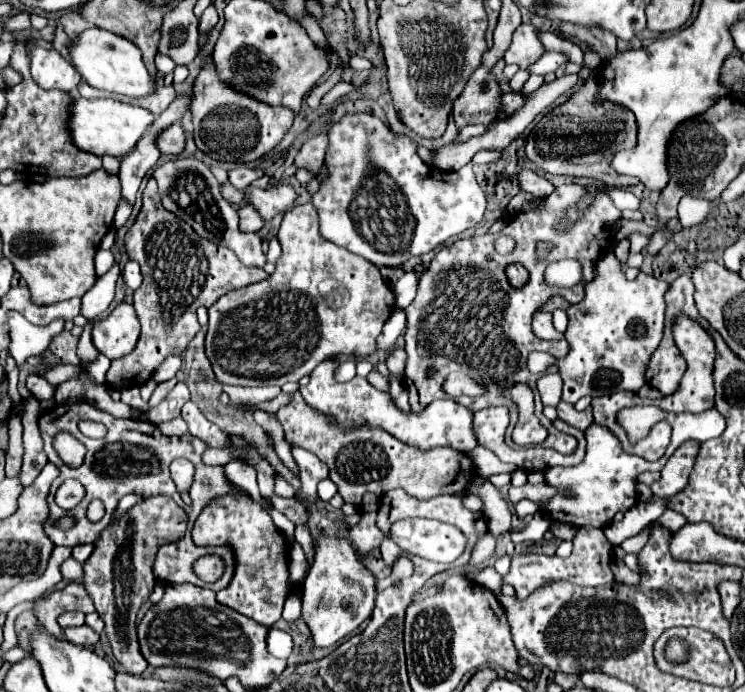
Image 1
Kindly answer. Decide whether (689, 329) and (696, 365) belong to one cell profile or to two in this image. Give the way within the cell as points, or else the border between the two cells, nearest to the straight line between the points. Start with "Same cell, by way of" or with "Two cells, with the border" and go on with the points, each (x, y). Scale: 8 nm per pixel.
Same cell, by way of (697, 347)

